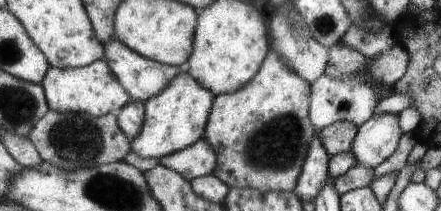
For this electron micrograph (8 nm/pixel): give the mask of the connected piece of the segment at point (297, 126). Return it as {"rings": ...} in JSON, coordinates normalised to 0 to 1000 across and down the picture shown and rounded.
{"rings":[[[612,232],[599,275],[585,346],[576,355],[560,398],[553,398],[553,408],[533,436],[501,441],[488,455],[463,635],[465,668],[469,668],[474,687],[483,697],[492,744],[492,787],[483,825],[501,863],[508,863],[519,891],[565,886],[594,915],[608,915],[610,905],[667,905],[698,716],[701,678],[719,616],[707,592],[701,559],[703,455],[705,398],[698,393],[689,370],[683,370],[662,322],[655,322],[646,299],[644,275],[637,270],[637,261],[628,251],[624,232]]]}

